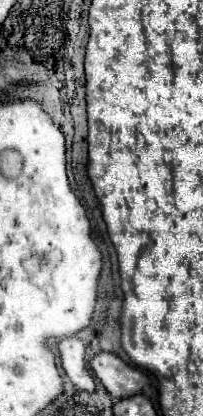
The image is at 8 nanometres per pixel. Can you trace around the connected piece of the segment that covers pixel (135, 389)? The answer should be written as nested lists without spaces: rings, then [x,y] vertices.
[[[99,352],[89,360],[89,366],[97,380],[105,386],[109,396],[115,400],[123,396],[133,396],[139,394],[145,384],[149,384],[149,376],[127,362],[123,362],[117,354],[113,352]]]

